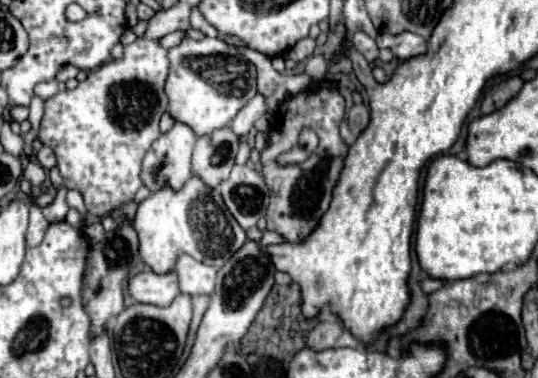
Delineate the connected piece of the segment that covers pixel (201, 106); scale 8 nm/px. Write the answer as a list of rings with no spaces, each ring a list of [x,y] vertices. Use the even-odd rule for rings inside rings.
[[[184,38],[180,46],[168,50],[170,74],[166,80],[166,96],[170,100],[168,114],[176,122],[184,122],[196,136],[212,134],[212,130],[226,128],[228,122],[246,106],[256,94],[256,68],[236,48],[226,46],[220,38],[192,40]],[[208,68],[210,76],[200,76]]]

